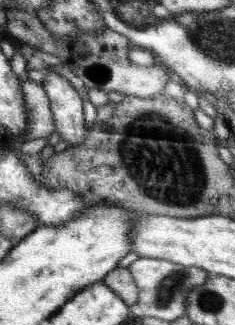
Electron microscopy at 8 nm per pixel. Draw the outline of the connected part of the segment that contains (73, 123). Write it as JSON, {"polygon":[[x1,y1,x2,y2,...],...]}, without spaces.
{"polygon":[[43,71,46,81,42,84,51,101,51,110,55,119,55,130,60,139,66,141,68,146,76,147,84,143,84,116,82,116,82,98,72,88,72,84,58,76,56,72]]}

